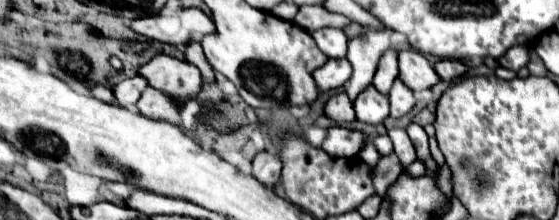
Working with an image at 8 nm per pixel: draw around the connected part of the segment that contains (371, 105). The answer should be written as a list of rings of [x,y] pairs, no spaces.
[[[368,86],[354,102],[354,112],[360,122],[382,124],[388,118],[388,98],[382,96],[374,86]]]

